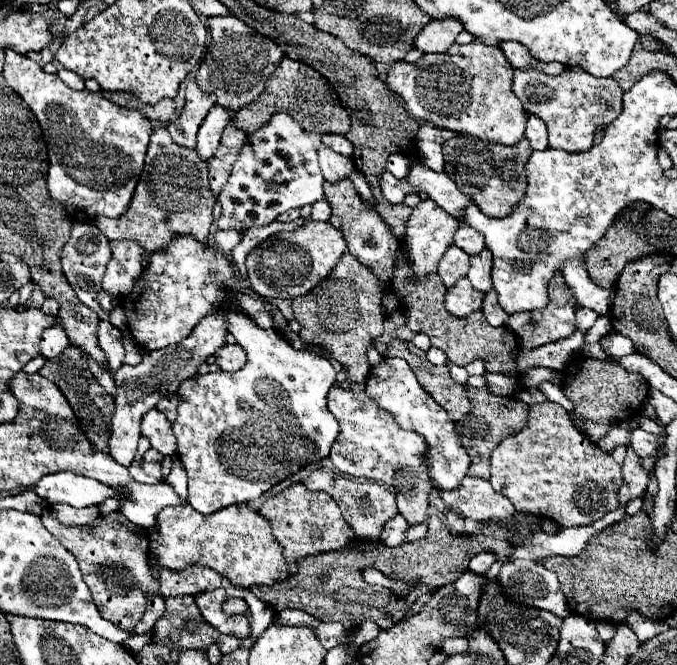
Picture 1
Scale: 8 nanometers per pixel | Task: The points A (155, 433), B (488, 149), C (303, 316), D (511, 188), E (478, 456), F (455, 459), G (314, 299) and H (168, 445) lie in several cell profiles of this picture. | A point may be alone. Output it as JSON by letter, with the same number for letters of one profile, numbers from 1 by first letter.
{"A":1,"B":2,"C":3,"D":2,"E":4,"F":5,"G":3,"H":1}

